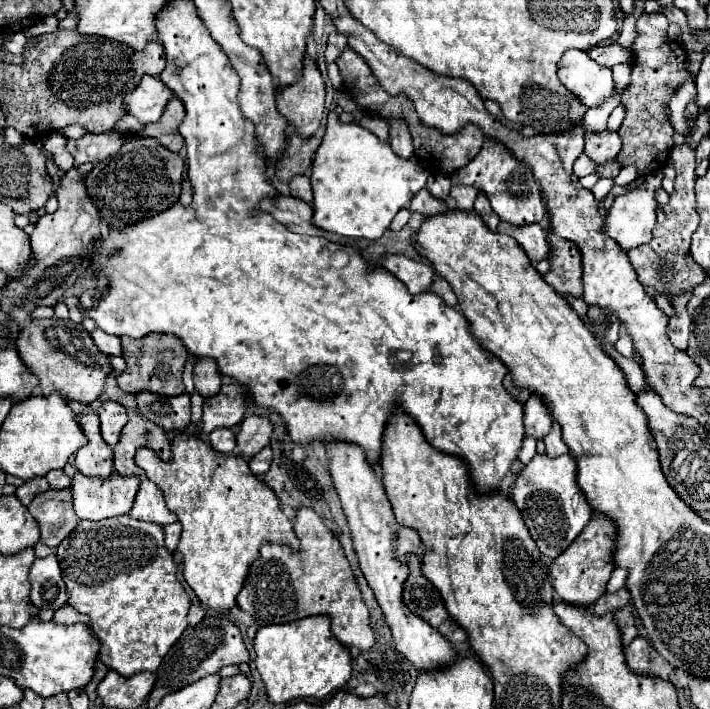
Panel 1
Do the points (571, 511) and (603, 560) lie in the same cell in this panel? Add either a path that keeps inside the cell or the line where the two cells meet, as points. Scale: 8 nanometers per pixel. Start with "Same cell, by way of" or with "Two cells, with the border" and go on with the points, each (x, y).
Two cells, with the border (569, 544), (572, 544), (573, 540), (580, 536), (583, 528), (587, 526), (589, 520), (594, 516), (594, 512)

